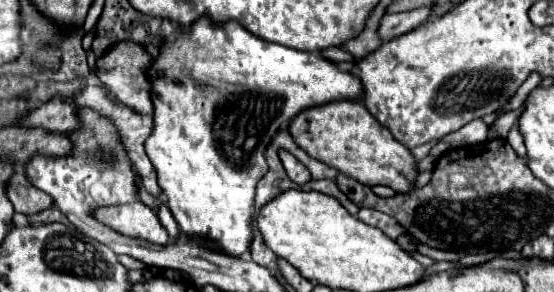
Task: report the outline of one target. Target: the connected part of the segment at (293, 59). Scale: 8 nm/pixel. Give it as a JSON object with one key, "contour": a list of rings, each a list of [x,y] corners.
{"contour":[[[199,16],[199,20],[195,20],[191,24],[189,30],[179,30],[177,32],[177,40],[169,42],[169,44],[159,44],[157,48],[157,56],[153,60],[153,66],[149,68],[149,82],[151,82],[151,96],[153,96],[153,130],[149,134],[149,138],[145,140],[145,152],[151,160],[151,164],[157,170],[159,176],[159,186],[163,190],[163,194],[167,196],[167,206],[173,212],[173,218],[177,220],[179,228],[189,234],[189,236],[205,236],[211,240],[211,244],[203,244],[211,250],[219,250],[231,256],[241,256],[243,252],[249,250],[249,244],[253,240],[253,232],[251,232],[251,212],[253,212],[253,198],[255,198],[255,184],[261,180],[261,176],[267,172],[267,162],[265,162],[265,148],[267,144],[273,140],[273,136],[277,134],[277,130],[281,126],[285,126],[295,114],[299,114],[305,108],[317,106],[317,104],[325,104],[331,100],[355,100],[361,96],[361,82],[355,76],[349,76],[349,72],[341,72],[337,70],[337,66],[325,58],[321,58],[315,52],[301,52],[301,50],[293,50],[281,44],[271,44],[265,42],[257,36],[253,36],[249,30],[245,30],[241,24],[237,24],[235,20],[229,20],[225,24],[215,24],[209,16]]]}

